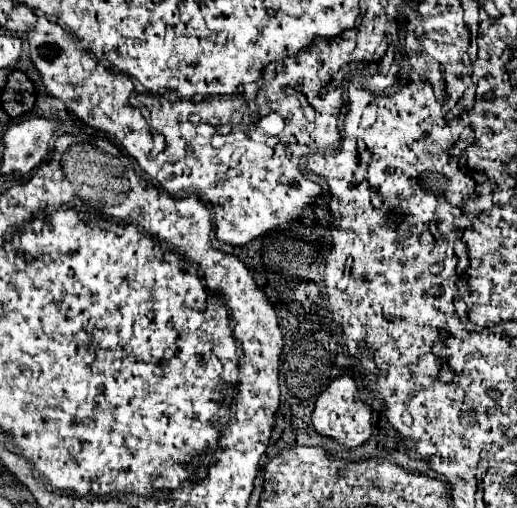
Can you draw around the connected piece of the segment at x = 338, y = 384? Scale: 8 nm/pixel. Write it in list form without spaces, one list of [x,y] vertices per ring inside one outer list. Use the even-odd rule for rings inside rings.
[[[347,373],[339,375],[335,381],[331,381],[331,385],[319,395],[311,421],[319,435],[331,437],[339,445],[345,445],[349,449],[363,445],[371,435],[371,411],[363,401],[359,401],[357,385]]]

